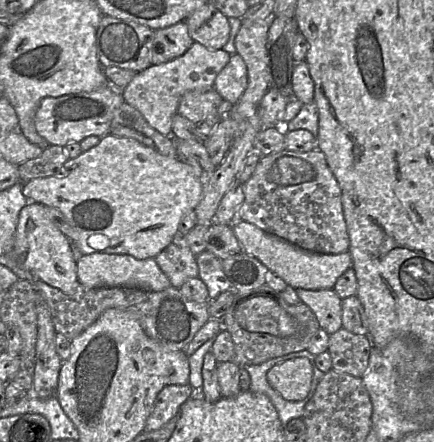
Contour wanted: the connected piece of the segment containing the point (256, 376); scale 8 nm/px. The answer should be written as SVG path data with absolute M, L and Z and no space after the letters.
M303 350L299 352L289 353L287 355L284 355L282 357L276 357L270 360L267 360L259 365L249 365L244 367L246 371L248 372L250 376L250 391L254 393L262 393L265 394L275 407L279 419L281 423L285 426L289 422L289 417L287 419L284 419L282 417L282 414L279 410L279 407L276 405L274 398L270 394L271 391L275 390L270 386L267 380L267 373L268 371L275 366L276 364L279 364L287 359L297 358L297 357L303 357L308 356L309 358L315 358L314 355L312 355L308 350Z

